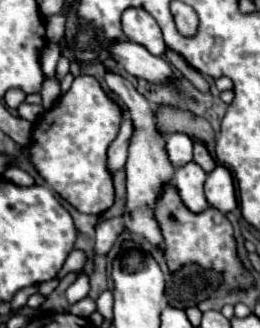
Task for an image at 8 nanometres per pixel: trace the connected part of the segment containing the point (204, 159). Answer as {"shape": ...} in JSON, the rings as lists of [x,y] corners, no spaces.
{"shape":[[[194,143],[194,163],[198,163],[206,173],[210,173],[216,167],[216,161],[210,157],[202,143]]]}

